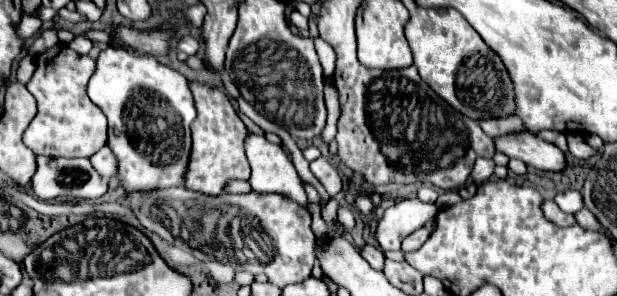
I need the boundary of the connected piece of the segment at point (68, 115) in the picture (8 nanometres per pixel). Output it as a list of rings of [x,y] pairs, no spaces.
[[[56,44],[36,58],[36,72],[26,84],[38,106],[34,120],[24,132],[24,144],[28,148],[50,158],[90,158],[92,152],[98,152],[107,144],[107,118],[86,94],[86,86],[94,70],[96,62],[90,56],[80,56],[66,44]]]

